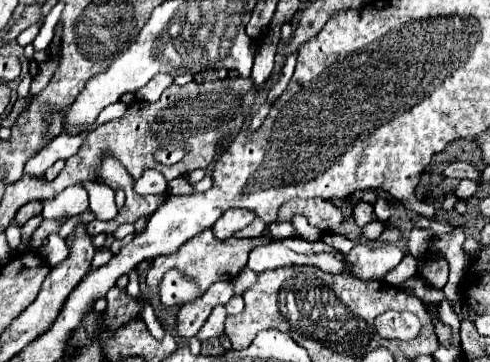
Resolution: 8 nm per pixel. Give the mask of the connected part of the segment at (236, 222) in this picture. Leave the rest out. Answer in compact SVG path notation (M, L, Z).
M228 209L216 223L214 223L214 235L218 239L228 239L232 237L236 231L244 229L246 225L250 225L254 221L254 213L250 213L250 209Z

